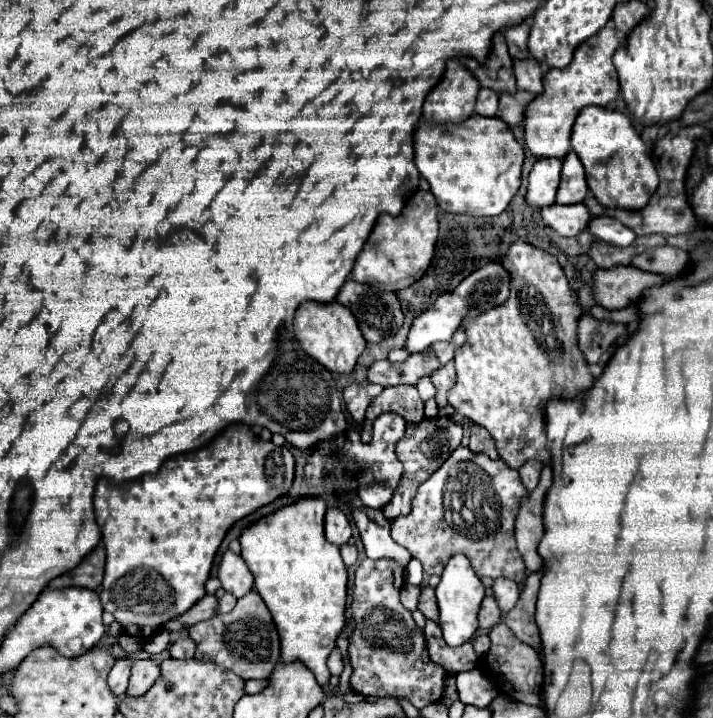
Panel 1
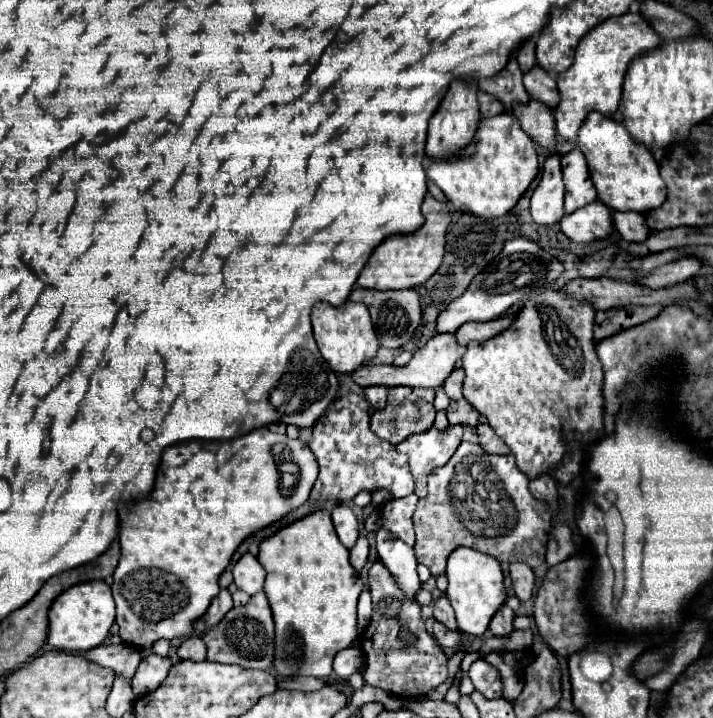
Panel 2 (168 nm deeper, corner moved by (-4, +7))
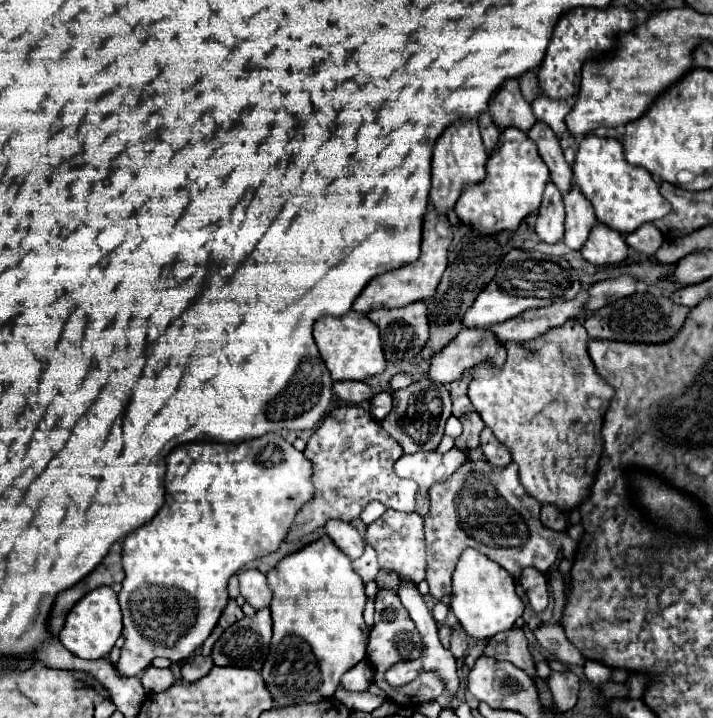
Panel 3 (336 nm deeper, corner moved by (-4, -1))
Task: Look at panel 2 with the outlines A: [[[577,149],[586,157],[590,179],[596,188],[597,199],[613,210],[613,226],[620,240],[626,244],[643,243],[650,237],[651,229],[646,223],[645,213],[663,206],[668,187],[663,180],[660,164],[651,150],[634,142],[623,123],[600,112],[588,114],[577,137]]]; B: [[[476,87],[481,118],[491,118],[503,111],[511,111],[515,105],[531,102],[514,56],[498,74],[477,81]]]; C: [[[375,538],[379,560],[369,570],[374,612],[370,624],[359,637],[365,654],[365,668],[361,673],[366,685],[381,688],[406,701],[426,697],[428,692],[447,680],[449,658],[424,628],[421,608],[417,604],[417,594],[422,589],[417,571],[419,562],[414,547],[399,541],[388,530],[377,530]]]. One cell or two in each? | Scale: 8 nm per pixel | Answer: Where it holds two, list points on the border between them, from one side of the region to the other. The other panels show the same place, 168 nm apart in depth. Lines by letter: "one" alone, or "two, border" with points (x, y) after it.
A: two, border (613, 211), (631, 210), (638, 211), (644, 215)
B: two, border (478, 89), (493, 95), (503, 105), (505, 110)
C: two, border (378, 560), (400, 589), (409, 598), (416, 601)

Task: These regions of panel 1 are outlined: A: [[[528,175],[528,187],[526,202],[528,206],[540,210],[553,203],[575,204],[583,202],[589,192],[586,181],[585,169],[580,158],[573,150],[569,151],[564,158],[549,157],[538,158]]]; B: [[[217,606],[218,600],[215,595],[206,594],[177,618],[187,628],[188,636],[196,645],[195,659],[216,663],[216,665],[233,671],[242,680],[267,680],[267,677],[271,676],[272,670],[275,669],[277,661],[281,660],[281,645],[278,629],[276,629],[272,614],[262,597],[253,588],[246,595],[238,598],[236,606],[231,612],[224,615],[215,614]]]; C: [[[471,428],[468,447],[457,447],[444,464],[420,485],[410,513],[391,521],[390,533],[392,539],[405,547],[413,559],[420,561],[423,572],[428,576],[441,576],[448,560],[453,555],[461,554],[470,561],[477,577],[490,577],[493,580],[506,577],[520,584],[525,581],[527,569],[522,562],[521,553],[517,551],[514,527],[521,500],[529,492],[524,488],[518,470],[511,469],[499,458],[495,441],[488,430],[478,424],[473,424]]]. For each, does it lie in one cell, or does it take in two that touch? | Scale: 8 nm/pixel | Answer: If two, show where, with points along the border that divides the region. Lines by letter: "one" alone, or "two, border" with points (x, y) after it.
A: two, border (563, 158), (560, 179), (555, 192), (555, 201)
B: two, border (215, 615), (206, 620), (196, 622), (187, 628)
C: two, border (468, 447), (476, 452), (483, 452), (492, 458), (499, 458)

